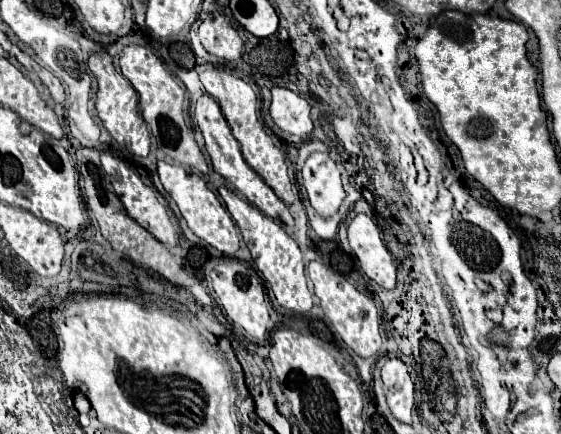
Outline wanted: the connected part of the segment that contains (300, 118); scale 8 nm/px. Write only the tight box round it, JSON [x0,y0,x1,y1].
[270,86,312,138]

